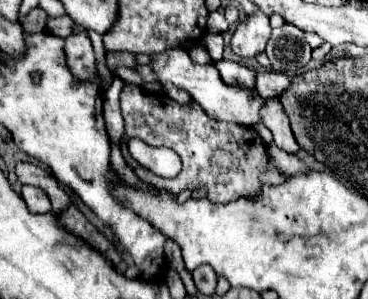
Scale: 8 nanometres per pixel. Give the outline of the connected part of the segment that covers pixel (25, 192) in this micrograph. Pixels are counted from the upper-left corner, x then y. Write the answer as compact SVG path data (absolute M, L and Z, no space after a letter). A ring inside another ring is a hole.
M22 186L22 198L28 204L30 212L50 212L50 198L44 190L36 188L36 186Z

